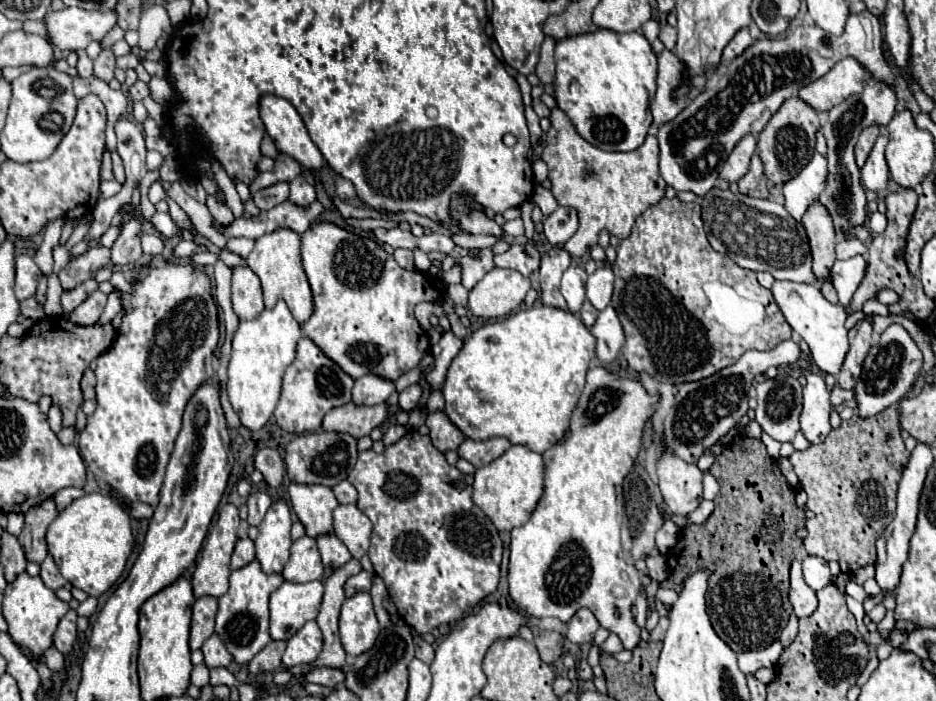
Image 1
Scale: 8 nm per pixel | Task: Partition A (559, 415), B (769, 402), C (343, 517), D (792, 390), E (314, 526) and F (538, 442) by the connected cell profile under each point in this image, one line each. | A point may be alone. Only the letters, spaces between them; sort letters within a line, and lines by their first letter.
A F
B D
C
E

